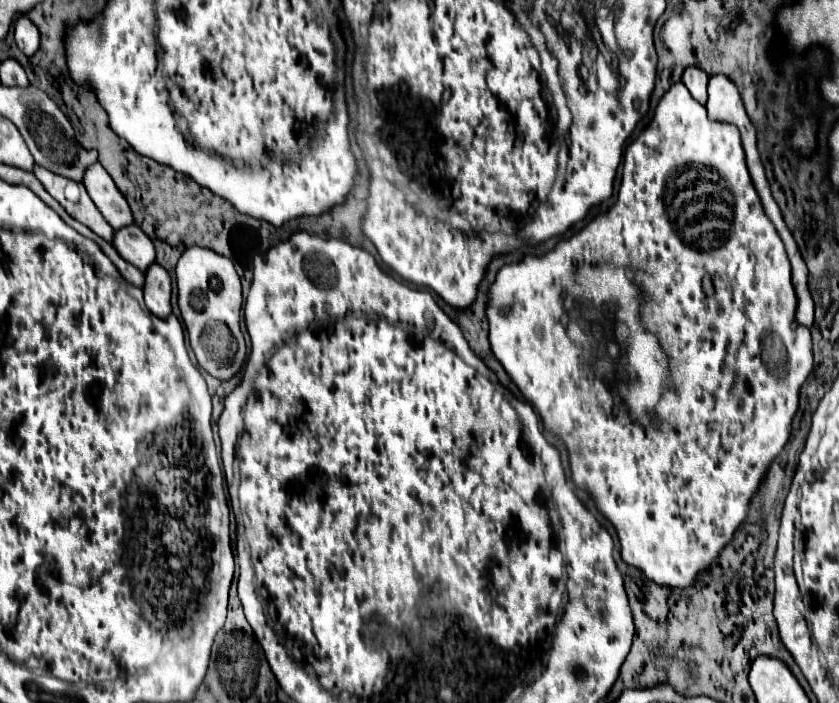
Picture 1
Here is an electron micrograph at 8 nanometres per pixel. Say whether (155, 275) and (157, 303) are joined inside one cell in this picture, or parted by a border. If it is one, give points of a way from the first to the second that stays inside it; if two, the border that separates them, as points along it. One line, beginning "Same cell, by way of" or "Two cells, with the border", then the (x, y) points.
Same cell, by way of (154, 304)

